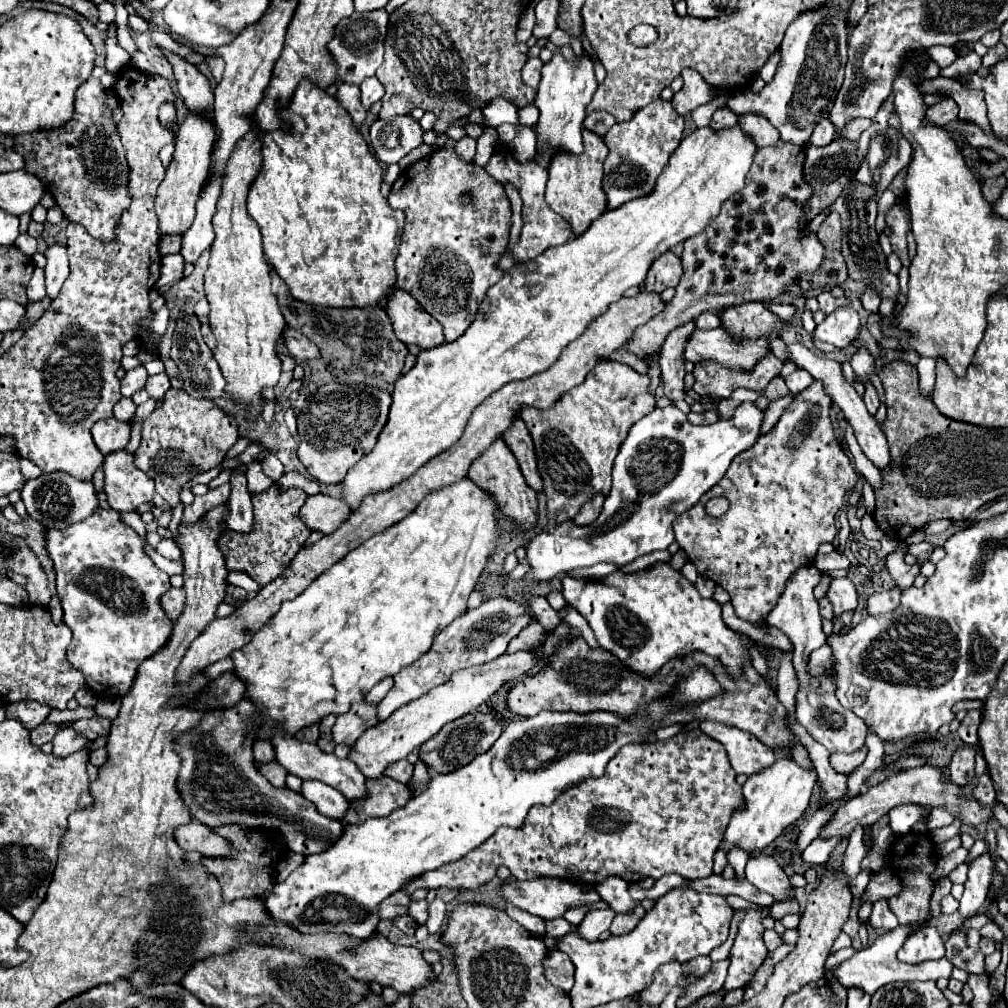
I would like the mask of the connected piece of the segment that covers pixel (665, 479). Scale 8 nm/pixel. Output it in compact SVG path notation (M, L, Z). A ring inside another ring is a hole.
M744 401L736 407L734 415L730 419L720 419L714 425L708 427L694 427L688 423L686 415L670 407L656 407L650 415L634 423L630 429L626 441L620 447L620 453L614 461L612 469L612 489L606 497L604 509L600 517L586 527L574 527L572 521L566 521L558 525L554 533L538 533L526 547L528 561L530 561L530 573L524 577L526 581L550 581L556 575L576 569L576 567L590 567L596 563L614 563L618 567L632 563L636 557L652 553L656 549L668 549L668 545L674 541L672 521L686 509L698 503L698 499L714 487L730 467L732 459L750 449L756 439L760 437L760 427L764 421L764 411L754 401Z

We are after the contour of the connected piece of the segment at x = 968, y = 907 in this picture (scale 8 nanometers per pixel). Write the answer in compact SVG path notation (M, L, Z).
M988 851L970 863L968 881L964 883L964 895L960 899L960 909L958 909L962 917L972 917L984 907L992 881L992 869L994 861Z

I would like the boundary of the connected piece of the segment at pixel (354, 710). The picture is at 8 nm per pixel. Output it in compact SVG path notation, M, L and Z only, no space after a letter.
M366 701L360 703L352 703L350 711L344 715L338 715L336 725L332 727L332 737L334 743L342 743L342 745L354 745L356 739L372 725L378 723L376 719L376 711L378 705L368 705Z

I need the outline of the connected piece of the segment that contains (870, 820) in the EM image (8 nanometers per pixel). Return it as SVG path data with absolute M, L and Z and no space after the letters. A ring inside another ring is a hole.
M924 765L924 767L894 773L892 777L882 781L880 785L870 787L866 793L856 795L854 799L850 799L850 803L844 803L842 807L838 807L834 811L832 819L822 827L818 837L822 837L822 839L848 837L856 825L862 825L862 827L874 825L882 815L888 815L890 809L894 809L898 805L906 805L906 803L914 803L914 805L922 805L922 807L930 807L930 809L942 807L954 819L960 819L962 825L970 825L970 827L978 827L980 823L990 821L994 817L994 805L996 805L996 803L992 803L992 805L978 803L978 799L974 799L974 795L966 795L962 791L962 787L956 785L954 781L944 781L942 769L932 767L932 765Z

